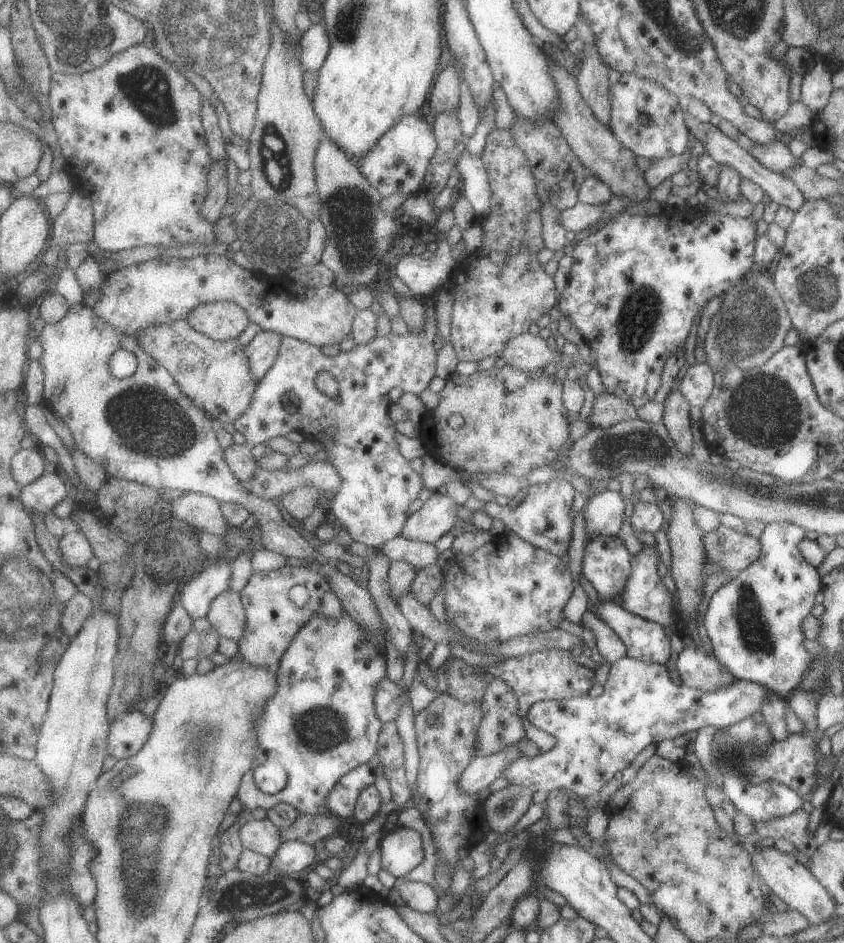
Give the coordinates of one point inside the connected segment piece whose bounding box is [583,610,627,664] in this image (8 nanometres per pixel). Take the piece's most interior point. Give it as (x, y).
(610, 645)

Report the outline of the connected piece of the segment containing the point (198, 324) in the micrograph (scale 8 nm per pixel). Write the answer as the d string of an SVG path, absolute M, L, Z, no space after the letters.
M218 301L198 307L189 321L200 332L218 341L229 341L240 338L253 319L237 302Z

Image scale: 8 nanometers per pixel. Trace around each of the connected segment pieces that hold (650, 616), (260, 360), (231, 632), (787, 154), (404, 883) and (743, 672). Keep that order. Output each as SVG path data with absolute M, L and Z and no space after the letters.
M644 545L638 554L631 556L632 574L630 580L626 582L626 588L622 592L622 607L641 616L646 620L661 624L669 631L675 631L679 620L677 602L666 588L664 581L658 574L658 564L661 562L661 550L657 546Z
M263 329L247 346L250 366L253 367L254 378L258 378L258 382L269 376L269 372L276 366L282 352L284 338L286 336L280 332Z
M227 590L214 601L209 619L221 636L242 642L249 629L249 614L241 592Z
M778 140L770 142L770 144L755 143L754 146L748 150L762 166L782 174L784 170L794 168L794 166L802 165L802 159L796 158L790 151L788 146Z
M405 877L397 879L395 886L402 892L404 900L414 910L424 913L439 912L440 896L438 896L434 886L424 882L416 882Z
M790 522L768 523L759 538L760 544L762 544L760 558L758 558L756 562L750 564L748 568L745 568L739 573L733 575L728 583L724 583L716 590L711 597L708 610L706 614L704 614L703 619L703 624L707 628L708 636L710 637L710 642L712 642L712 653L716 658L718 658L718 662L720 662L726 670L730 670L730 673L734 674L734 678L740 678L753 683L761 684L783 699L788 699L788 694L800 686L800 682L802 682L802 678L804 678L806 670L810 668L812 661L817 658L815 653L810 653L804 647L804 641L806 638L801 628L803 618L811 614L810 610L814 606L814 598L816 597L816 594L818 594L818 592L820 592L823 588L821 577L820 574L818 574L817 568L806 562L806 559L802 556L800 550L798 550L798 542L805 540L805 533L806 530L804 528Z

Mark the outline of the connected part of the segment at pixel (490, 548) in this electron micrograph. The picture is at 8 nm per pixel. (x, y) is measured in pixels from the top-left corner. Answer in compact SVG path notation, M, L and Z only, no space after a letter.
M500 534L466 556L464 561L456 562L448 574L445 584L448 620L466 632L466 636L486 646L508 642L514 637L562 630L562 622L566 620L566 606L576 590L576 580L574 574L570 574L571 571L571 567L553 552L534 546L534 543L521 536Z

